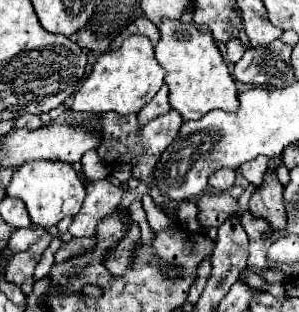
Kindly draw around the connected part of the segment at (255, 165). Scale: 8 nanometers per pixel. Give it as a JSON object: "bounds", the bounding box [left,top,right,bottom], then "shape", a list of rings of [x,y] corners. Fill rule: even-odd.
{"bounds":[240,157,270,187],"shape":[[[266,157],[252,159],[250,163],[246,163],[246,165],[240,167],[240,175],[242,175],[244,179],[248,179],[252,185],[258,187],[258,185],[262,183],[262,177],[264,177],[266,169],[268,169],[268,161],[270,161],[270,159],[266,159]]]}

